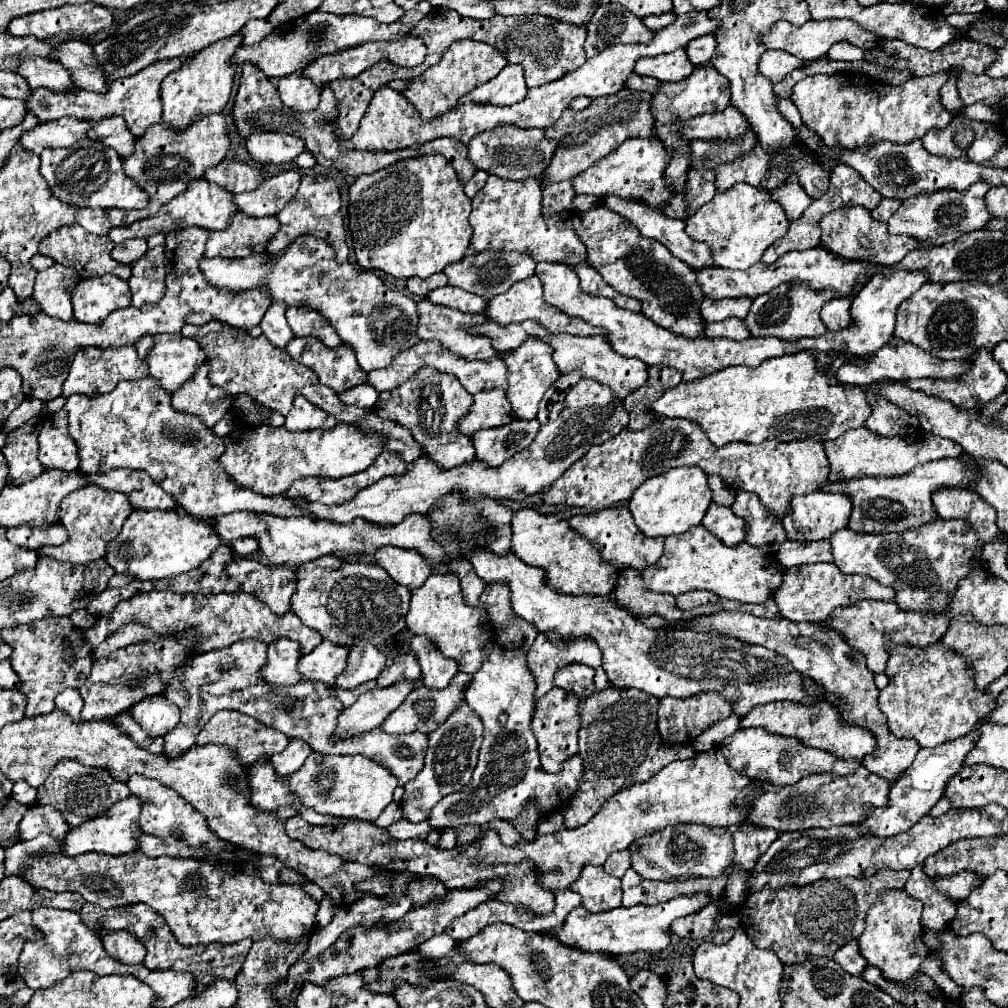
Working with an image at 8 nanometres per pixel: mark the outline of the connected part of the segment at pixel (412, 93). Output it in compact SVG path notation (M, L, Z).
M460 40L460 42L454 42L444 52L440 64L432 66L422 76L410 80L410 86L404 92L404 96L418 108L422 118L436 118L438 114L446 114L454 110L462 96L472 92L476 86L492 80L506 64L508 60L502 54L498 54L494 46L476 42L476 40Z

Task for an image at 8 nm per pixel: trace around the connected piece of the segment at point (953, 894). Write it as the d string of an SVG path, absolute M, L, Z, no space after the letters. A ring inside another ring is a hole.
M960 872L960 874L954 874L954 876L948 876L948 878L940 878L940 880L934 880L936 888L944 894L948 894L954 902L958 900L964 900L968 898L968 894L972 892L974 886L980 884L982 878L974 876L974 874L966 874L966 872Z

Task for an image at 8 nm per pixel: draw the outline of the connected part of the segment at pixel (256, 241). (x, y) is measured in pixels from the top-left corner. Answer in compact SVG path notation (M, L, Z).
M242 212L234 214L230 228L210 232L206 242L208 258L244 258L246 254L266 252L266 242L278 232L278 220L274 216L250 218Z

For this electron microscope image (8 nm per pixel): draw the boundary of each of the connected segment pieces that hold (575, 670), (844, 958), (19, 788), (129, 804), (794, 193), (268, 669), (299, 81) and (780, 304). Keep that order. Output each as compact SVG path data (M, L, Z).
M582 664L564 666L562 670L556 672L554 686L568 690L570 694L576 694L580 700L584 700L584 698L588 698L590 694L596 692L594 670L588 668L588 666L582 666Z
M852 940L848 944L844 944L836 954L834 954L834 960L852 976L860 976L862 970L866 968L866 960L862 958L860 950L858 950L858 942Z
M16 782L12 796L16 798L16 802L26 804L26 806L32 806L36 802L36 790L32 786L28 786L26 782Z
M130 796L122 802L116 802L106 814L70 830L64 838L64 854L78 856L84 852L104 852L104 854L118 856L118 854L134 852L138 848L138 838L142 836L142 830L138 826L140 810L142 810L142 800L138 796Z
M794 174L788 178L786 184L782 184L782 186L776 188L776 190L768 190L768 192L772 194L774 202L778 202L778 204L784 206L784 210L786 210L786 214L788 214L790 220L800 218L802 212L804 212L804 210L810 206L810 202L812 202L812 200L808 198L808 194L802 190L802 186L796 182L796 176L794 176Z
M280 638L268 646L268 666L262 668L262 680L276 684L298 684L302 676L298 674L298 658L302 658L298 642Z
M298 66L294 74L284 76L278 82L278 92L280 92L282 102L298 112L314 110L320 102L320 92L324 88L324 86L314 84L310 78L306 78L304 68L306 66Z
M786 282L786 286L778 286L768 294L754 298L752 308L746 316L746 326L752 336L774 336L782 340L798 340L804 336L816 338L828 332L820 318L822 306L832 300L830 294L818 294L818 290L808 290L810 286L800 286L800 282Z

